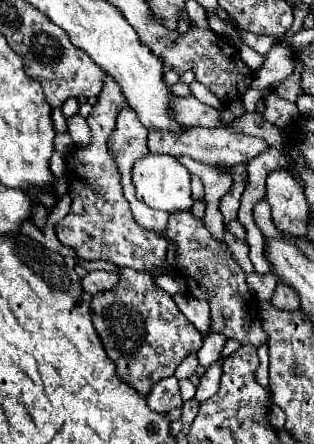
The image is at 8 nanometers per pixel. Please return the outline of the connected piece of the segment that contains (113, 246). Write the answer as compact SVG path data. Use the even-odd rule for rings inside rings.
M105 77L105 89L99 95L91 115L87 117L91 127L89 145L71 145L65 153L65 173L69 177L69 195L73 201L71 211L55 225L55 233L61 245L77 251L79 259L105 259L117 267L151 271L161 269L167 263L167 241L159 233L141 229L135 223L127 199L121 191L119 167L109 149L117 111L123 109L123 105L127 105L127 101L123 101L123 93L119 93L119 87L115 87L111 77Z

